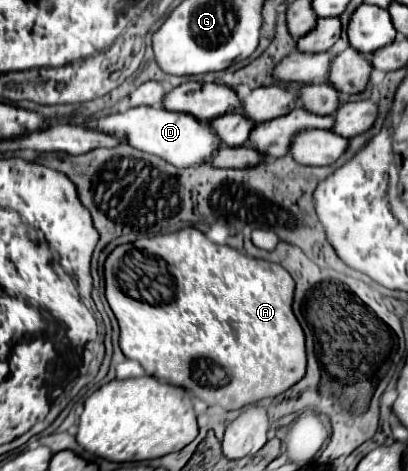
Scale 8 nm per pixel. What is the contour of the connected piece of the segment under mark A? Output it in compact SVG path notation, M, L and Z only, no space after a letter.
M184 228L170 234L158 234L152 238L136 240L134 244L122 244L114 248L114 252L108 256L104 264L104 280L106 280L106 300L120 324L120 348L126 358L140 362L140 366L146 370L148 376L154 378L166 378L174 386L182 386L190 392L194 392L196 398L204 400L208 406L220 406L224 410L238 410L248 404L254 404L262 398L274 398L282 392L286 392L290 386L300 382L306 374L306 338L300 322L296 320L292 312L292 296L294 296L294 280L292 276L274 262L258 260L252 256L246 256L230 246L218 246L210 242L200 230L196 228Z

